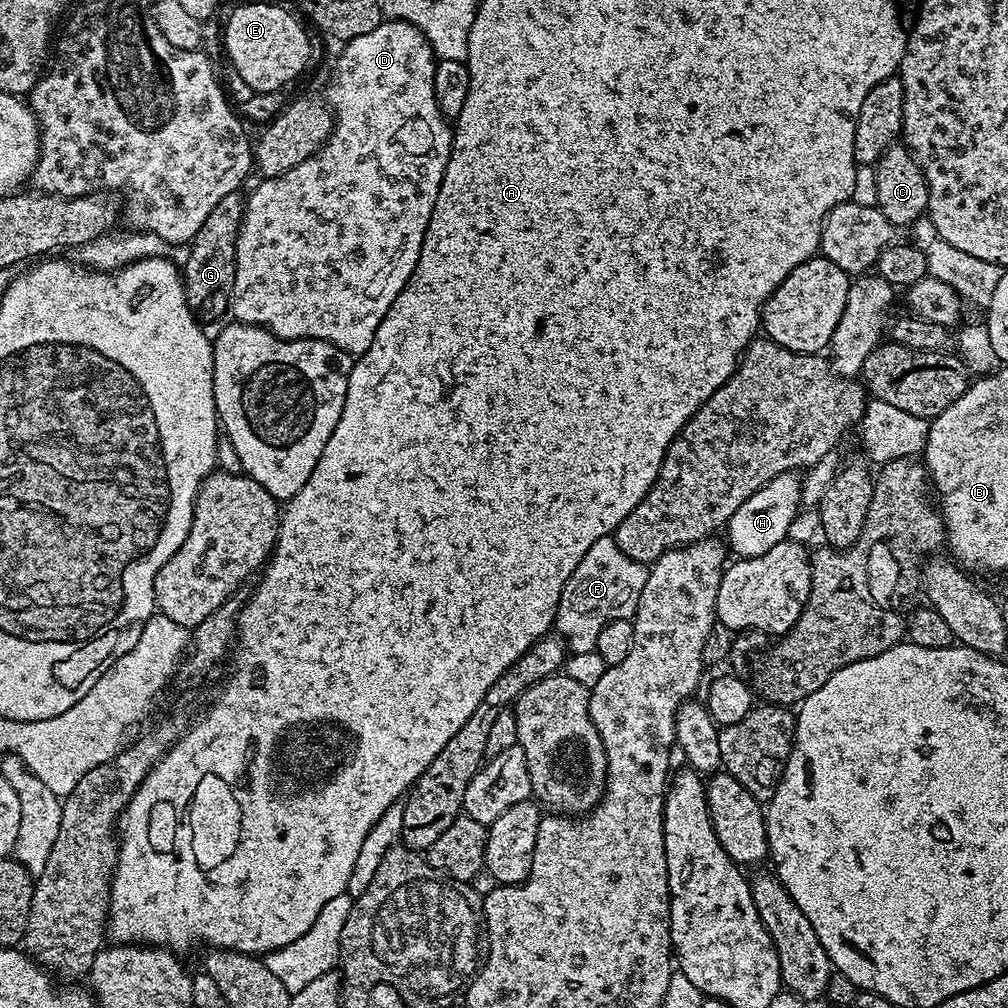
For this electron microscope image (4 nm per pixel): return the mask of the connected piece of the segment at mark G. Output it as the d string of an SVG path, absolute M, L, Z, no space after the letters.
M231 192L210 210L210 218L202 222L202 230L190 241L187 249L188 261L182 264L182 275L184 277L184 292L188 295L188 305L196 319L201 322L216 320L219 316L227 317L232 307L232 291L234 290L234 274L236 273L236 239L240 234L240 223L244 221L244 209L246 200L240 192Z

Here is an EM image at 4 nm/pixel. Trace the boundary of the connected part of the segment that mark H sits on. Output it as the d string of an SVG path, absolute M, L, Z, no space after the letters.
M783 472L738 506L738 510L728 519L724 528L727 547L731 553L733 550L735 557L760 557L778 542L787 539L789 528L802 508L801 486L802 480L797 473Z

